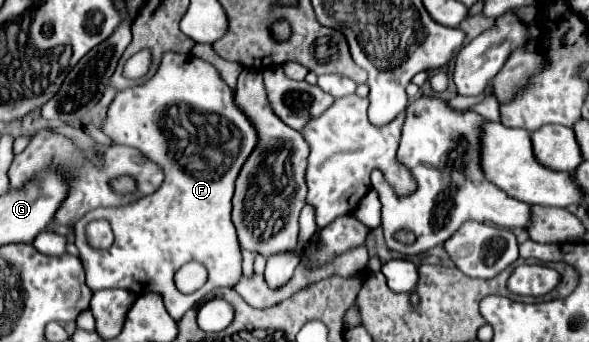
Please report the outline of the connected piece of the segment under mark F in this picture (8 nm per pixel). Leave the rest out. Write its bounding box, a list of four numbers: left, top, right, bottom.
[75,53,257,321]

